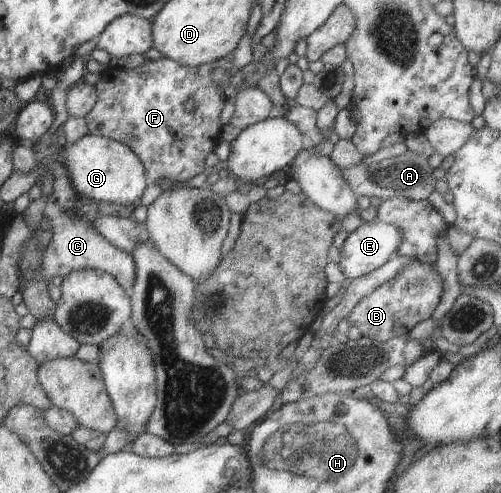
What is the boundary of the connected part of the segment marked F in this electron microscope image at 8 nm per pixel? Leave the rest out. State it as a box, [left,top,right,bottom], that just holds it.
[85,54,235,183]

